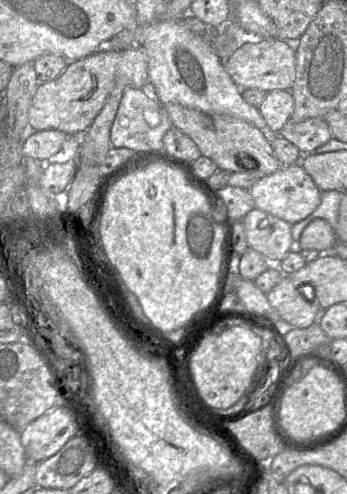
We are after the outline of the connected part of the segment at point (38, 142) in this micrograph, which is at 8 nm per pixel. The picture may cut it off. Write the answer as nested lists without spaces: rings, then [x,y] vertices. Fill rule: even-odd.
[[[56,130],[28,132],[21,144],[22,155],[48,163],[55,159],[67,136],[70,135]]]

